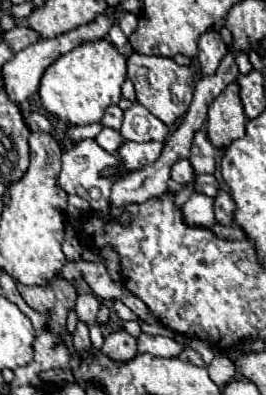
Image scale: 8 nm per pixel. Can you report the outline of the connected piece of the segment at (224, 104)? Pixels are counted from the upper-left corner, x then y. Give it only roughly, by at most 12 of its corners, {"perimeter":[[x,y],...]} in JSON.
{"perimeter":[[238,85],[210,105],[206,133],[216,149],[246,135]]}

